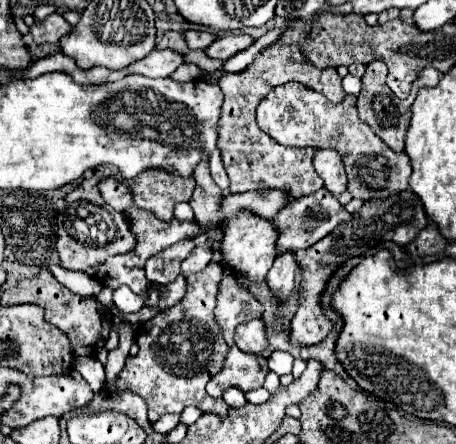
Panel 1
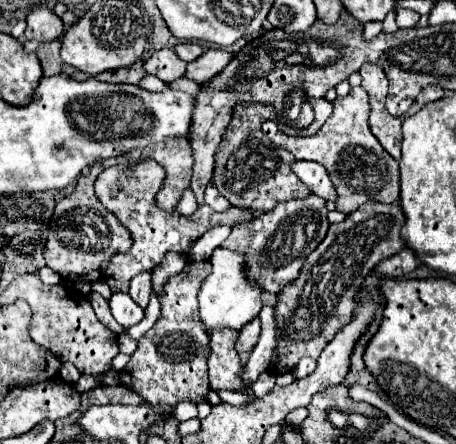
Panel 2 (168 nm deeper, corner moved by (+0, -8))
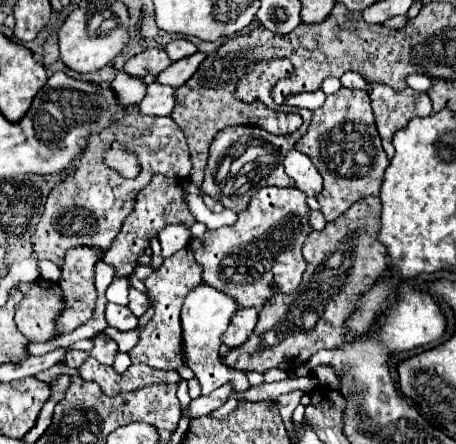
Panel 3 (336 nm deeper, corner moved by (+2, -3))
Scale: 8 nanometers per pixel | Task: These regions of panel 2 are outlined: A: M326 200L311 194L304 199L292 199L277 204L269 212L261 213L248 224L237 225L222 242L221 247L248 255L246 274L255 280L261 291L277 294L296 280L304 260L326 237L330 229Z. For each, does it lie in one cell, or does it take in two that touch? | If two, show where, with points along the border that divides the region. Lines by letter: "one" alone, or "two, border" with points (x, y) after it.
A: one

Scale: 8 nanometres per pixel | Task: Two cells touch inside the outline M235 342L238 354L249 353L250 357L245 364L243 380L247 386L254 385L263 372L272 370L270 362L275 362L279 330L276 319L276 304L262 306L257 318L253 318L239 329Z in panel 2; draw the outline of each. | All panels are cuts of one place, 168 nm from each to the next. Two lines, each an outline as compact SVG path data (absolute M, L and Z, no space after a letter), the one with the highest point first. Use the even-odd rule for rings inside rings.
M276 304L262 306L257 316L261 322L261 333L256 346L249 353L250 357L245 364L243 380L247 386L254 385L263 372L272 370L270 362L275 362L279 330L276 319Z
M253 318L252 321L248 322L245 326L239 329L240 335L238 335L235 342L235 350L238 354L251 353L254 346L257 344L257 340L261 333L261 322L260 319Z

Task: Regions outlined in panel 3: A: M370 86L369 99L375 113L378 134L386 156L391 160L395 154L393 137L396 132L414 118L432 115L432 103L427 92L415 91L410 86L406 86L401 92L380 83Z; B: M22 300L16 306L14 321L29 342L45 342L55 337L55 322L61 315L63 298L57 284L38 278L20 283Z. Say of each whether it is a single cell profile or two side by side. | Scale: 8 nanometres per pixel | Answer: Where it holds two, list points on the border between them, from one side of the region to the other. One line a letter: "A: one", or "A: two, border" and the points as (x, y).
A: one
B: one

